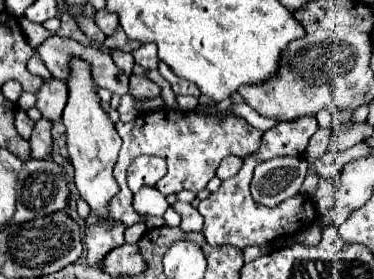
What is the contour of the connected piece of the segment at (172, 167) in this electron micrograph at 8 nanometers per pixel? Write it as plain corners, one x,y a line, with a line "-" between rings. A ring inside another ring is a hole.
154,110
144,112
134,122
116,122
116,130
122,138
122,146
114,167
114,177
120,192
114,196
114,200
108,202
110,216
114,220
124,222
126,226
132,226
137,222
145,222
143,215
138,215
132,209
132,192
126,186
126,168
132,164
136,156
160,156
168,164
166,176
156,184
158,192
164,196
176,194
180,190
192,190
200,192
206,188
208,180
214,178
216,168
222,158
234,154
234,156
252,156
260,150
262,144
262,130
250,126
244,118
238,116
200,116
194,112
182,112
182,110

